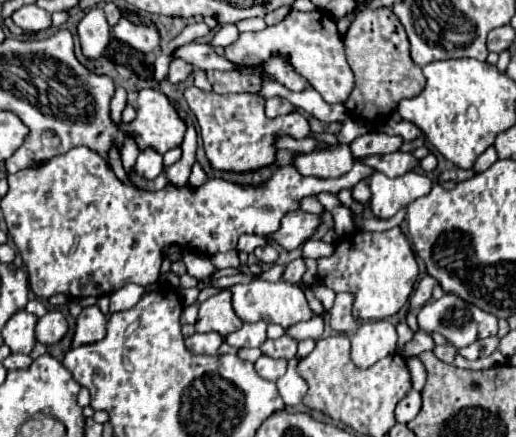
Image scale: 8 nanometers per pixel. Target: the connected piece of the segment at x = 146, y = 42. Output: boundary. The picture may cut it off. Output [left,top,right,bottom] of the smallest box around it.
[111,17,159,53]

